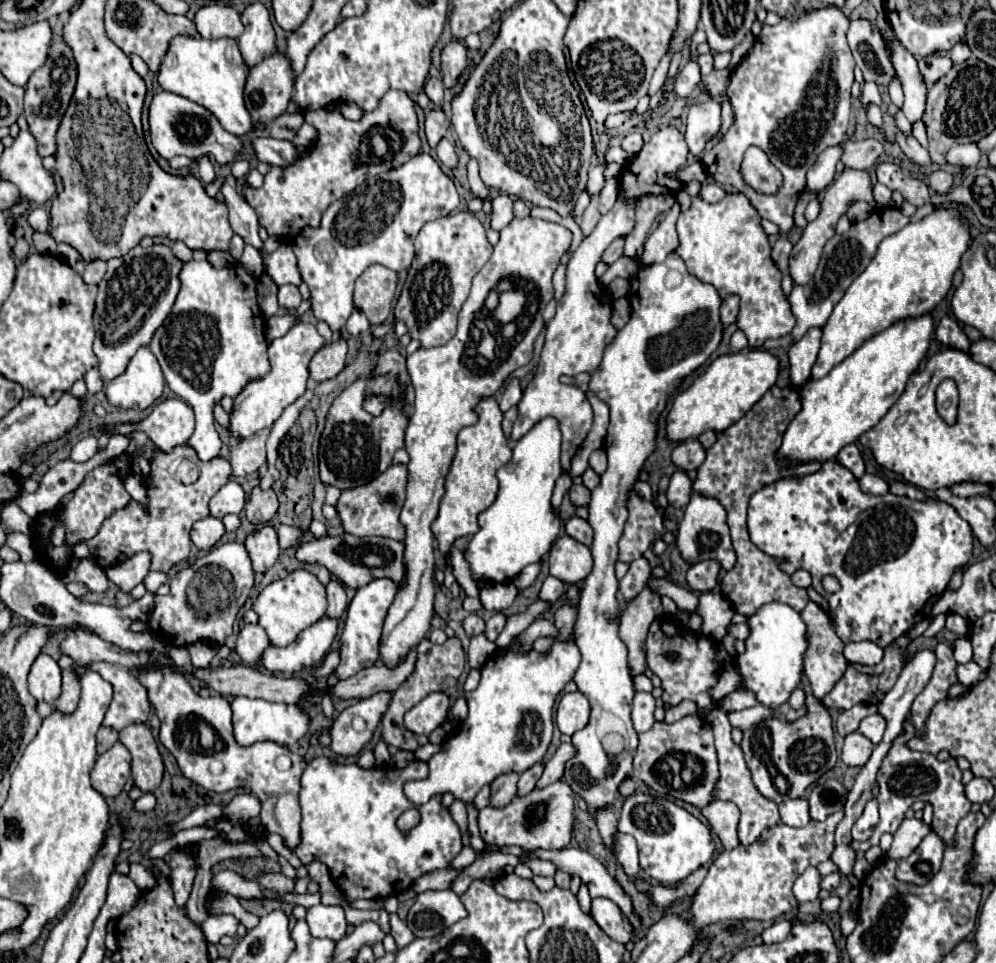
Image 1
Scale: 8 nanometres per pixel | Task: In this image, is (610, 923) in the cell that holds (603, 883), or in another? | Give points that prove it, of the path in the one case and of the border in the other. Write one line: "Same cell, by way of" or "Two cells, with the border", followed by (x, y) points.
Two cells, with the border (592, 898), (609, 898), (612, 902), (615, 902), (620, 907), (621, 913), (626, 918), (626, 922), (628, 922), (630, 927)

